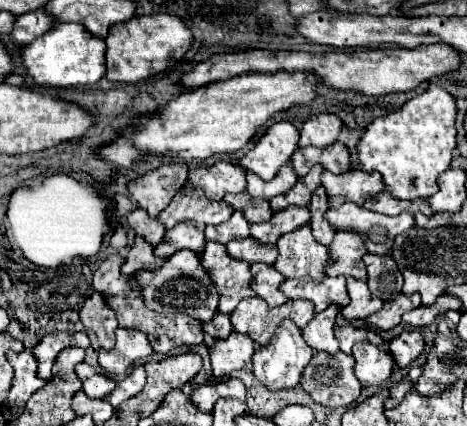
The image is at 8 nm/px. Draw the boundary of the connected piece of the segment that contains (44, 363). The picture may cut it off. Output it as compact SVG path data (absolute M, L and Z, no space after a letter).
M53 332L41 338L41 342L33 348L33 356L39 362L39 378L51 380L51 366L57 354L69 346L89 346L89 336L85 332Z

